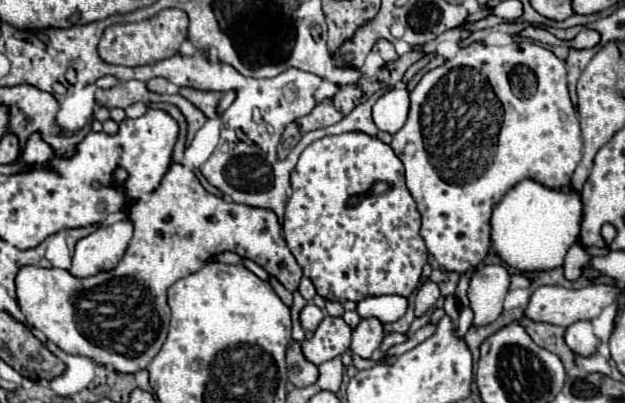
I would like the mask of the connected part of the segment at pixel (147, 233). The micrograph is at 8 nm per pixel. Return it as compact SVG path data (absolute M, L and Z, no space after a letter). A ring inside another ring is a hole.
M172 163L166 175L162 177L158 189L154 189L146 197L138 197L132 205L128 205L126 213L134 225L134 237L130 239L124 257L112 271L78 279L64 269L42 269L36 265L28 265L22 267L16 275L16 301L22 313L26 315L28 325L40 329L48 337L48 341L58 345L68 355L82 355L96 361L98 365L112 365L116 373L138 373L146 369L168 337L168 287L184 275L196 273L202 265L206 265L206 261L224 251L238 253L244 259L258 263L264 271L276 277L290 293L298 291L302 269L298 267L296 259L284 243L282 227L278 223L276 213L272 209L224 201L222 197L208 193L200 185L194 171L184 165Z

